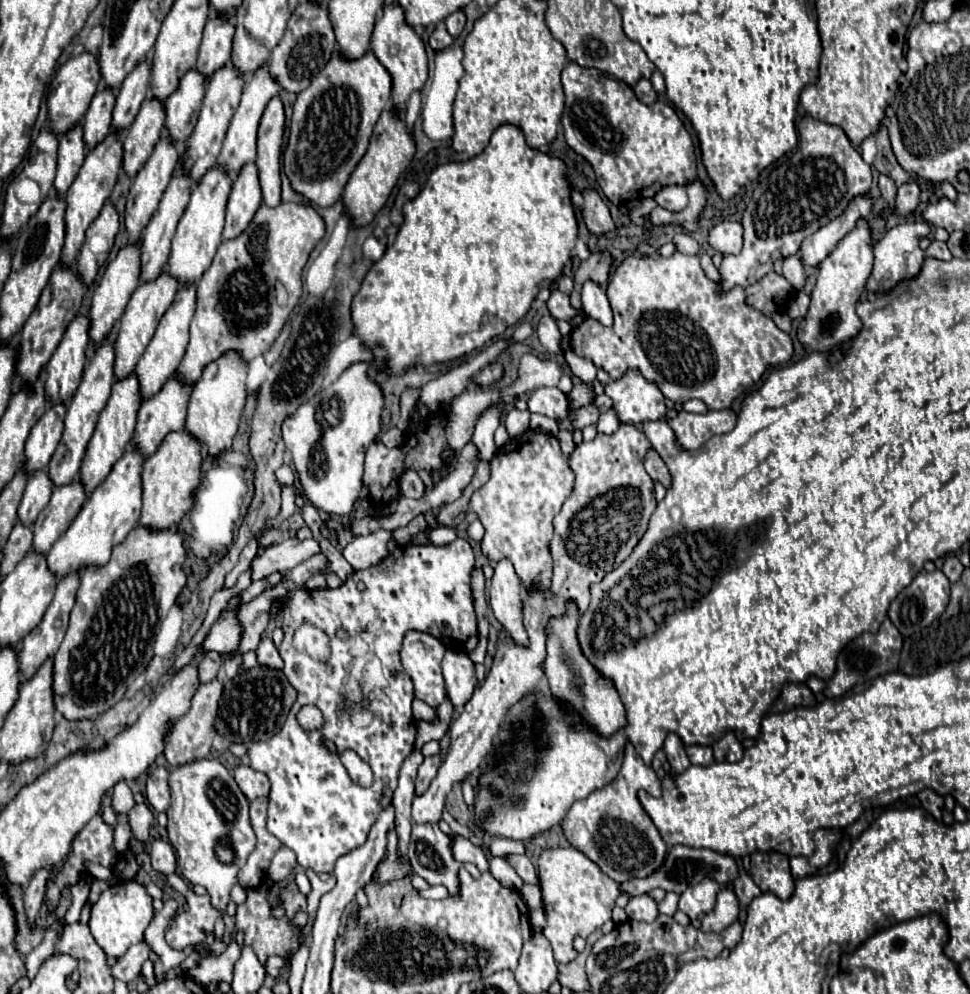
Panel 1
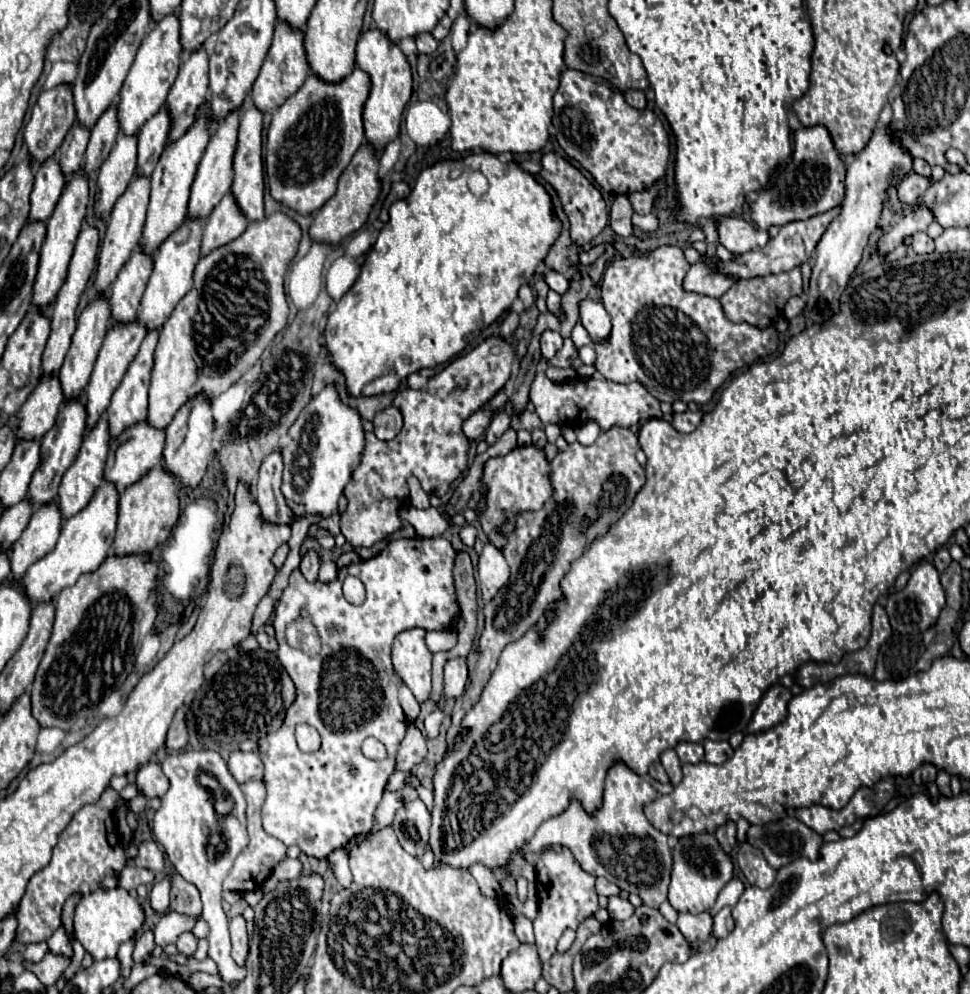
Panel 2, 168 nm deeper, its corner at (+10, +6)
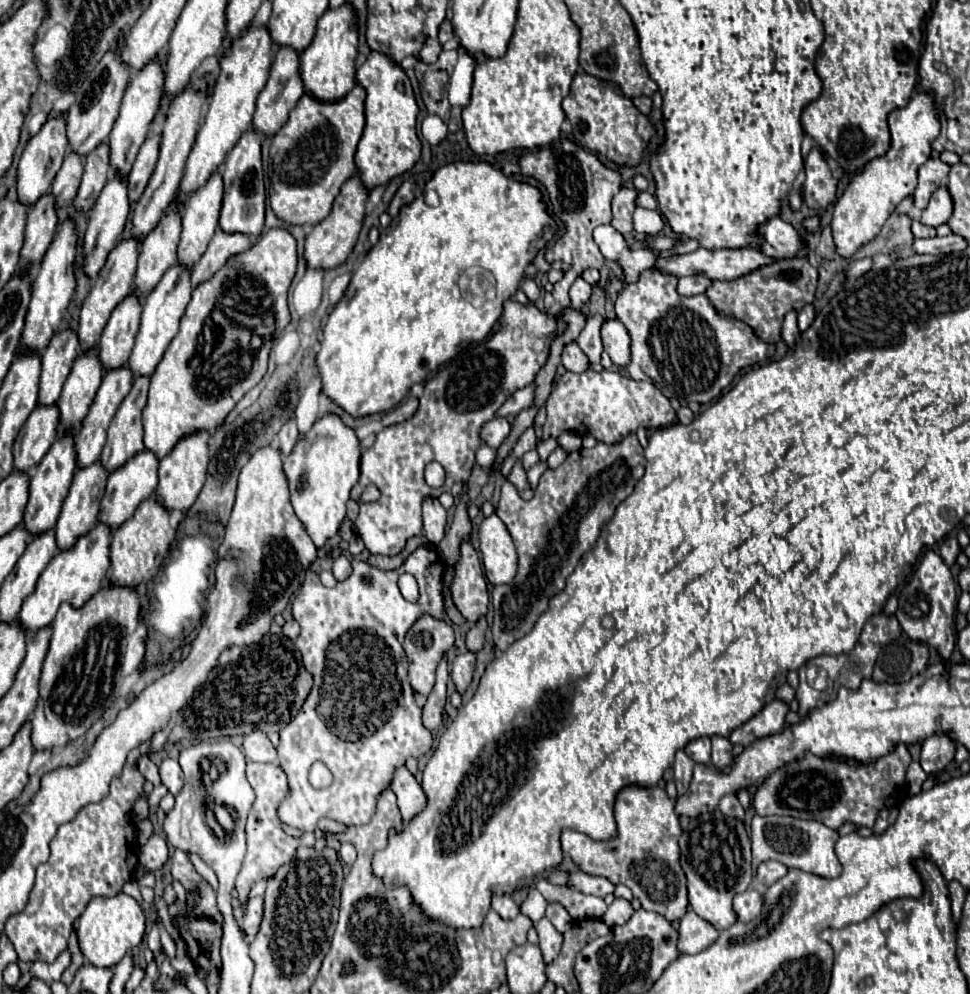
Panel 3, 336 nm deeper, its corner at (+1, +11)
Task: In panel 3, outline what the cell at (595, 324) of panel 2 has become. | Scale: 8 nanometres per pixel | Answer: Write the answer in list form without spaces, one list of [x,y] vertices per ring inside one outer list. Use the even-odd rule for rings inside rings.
[[[618,318],[606,320],[602,326],[602,342],[616,366],[626,368],[630,364],[630,336]]]

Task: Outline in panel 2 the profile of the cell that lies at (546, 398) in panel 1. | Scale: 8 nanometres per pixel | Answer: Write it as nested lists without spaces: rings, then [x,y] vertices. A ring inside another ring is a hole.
[[[539,369],[533,385],[531,385],[531,393],[529,399],[535,405],[535,411],[539,413],[543,423],[567,423],[571,427],[579,425],[579,421],[587,421],[587,419],[595,419],[601,429],[609,429],[613,425],[619,427],[633,427],[637,425],[641,419],[653,419],[653,417],[661,417],[661,409],[659,409],[659,401],[641,385],[641,383],[613,383],[607,379],[577,379],[571,383],[563,383],[557,385],[553,381],[549,381],[545,377],[545,371]]]

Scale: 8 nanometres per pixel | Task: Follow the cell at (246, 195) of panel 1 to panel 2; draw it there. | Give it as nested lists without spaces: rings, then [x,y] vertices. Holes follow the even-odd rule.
[[[229,191],[211,211],[203,227],[203,245],[201,255],[209,253],[209,249],[221,247],[233,239],[237,239],[247,225],[247,217],[237,205],[235,195]]]

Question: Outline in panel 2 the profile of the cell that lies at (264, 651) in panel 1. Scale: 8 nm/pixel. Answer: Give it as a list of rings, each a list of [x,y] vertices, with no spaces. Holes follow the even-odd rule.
[[[259,629],[259,633],[257,633],[257,641],[259,641],[261,649],[265,649],[265,651],[277,651],[275,637],[269,637],[263,629]]]

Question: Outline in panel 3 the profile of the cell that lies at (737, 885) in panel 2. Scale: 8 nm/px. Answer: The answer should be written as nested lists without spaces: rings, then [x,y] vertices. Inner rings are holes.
[[[754,816],[750,838],[754,868],[762,860],[778,860],[788,868],[798,868],[822,878],[836,878],[842,872],[842,864],[834,854],[838,832],[818,820],[798,820],[792,816]]]

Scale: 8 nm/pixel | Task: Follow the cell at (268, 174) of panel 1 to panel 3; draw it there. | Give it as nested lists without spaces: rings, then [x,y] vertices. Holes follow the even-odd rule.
[[[250,130],[240,142],[234,146],[230,156],[220,168],[220,176],[224,180],[224,198],[218,218],[218,228],[222,232],[240,232],[246,236],[260,236],[264,228],[264,206],[266,206],[266,190],[264,190],[264,174],[262,174],[262,156],[260,156],[260,136]]]

